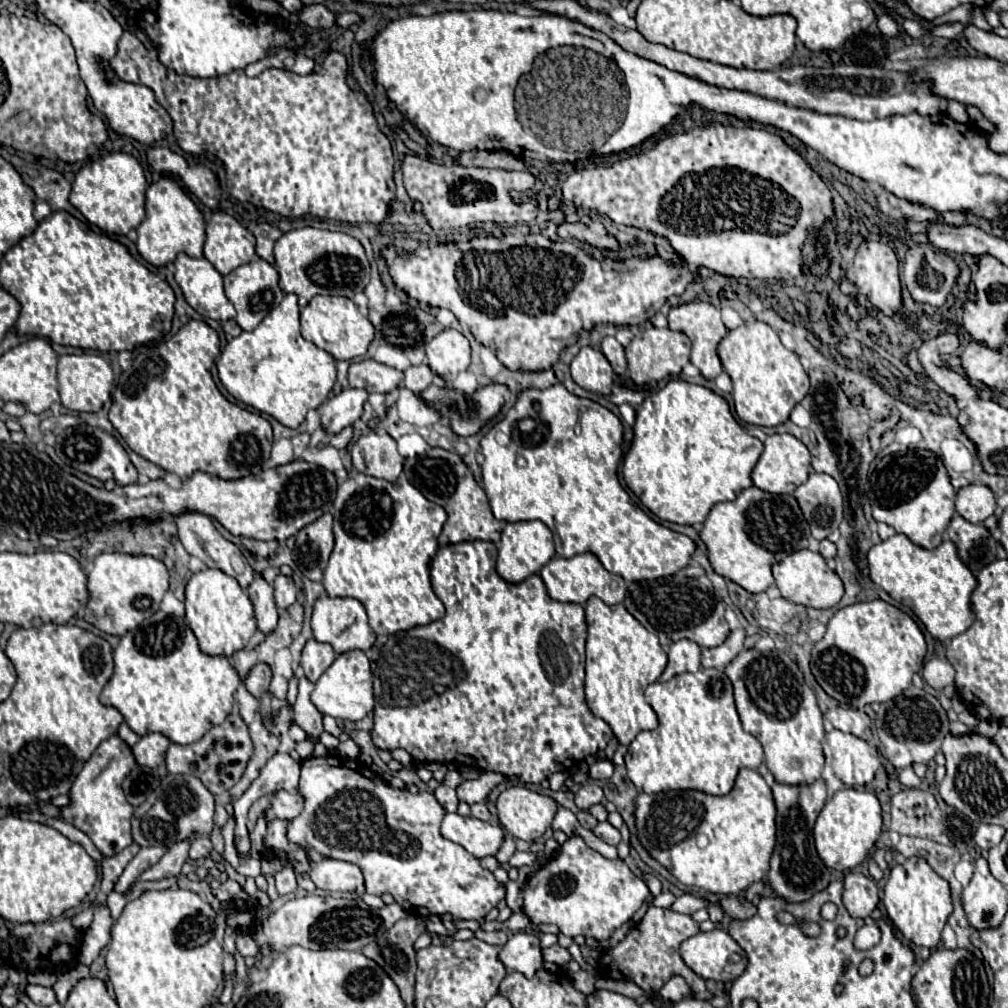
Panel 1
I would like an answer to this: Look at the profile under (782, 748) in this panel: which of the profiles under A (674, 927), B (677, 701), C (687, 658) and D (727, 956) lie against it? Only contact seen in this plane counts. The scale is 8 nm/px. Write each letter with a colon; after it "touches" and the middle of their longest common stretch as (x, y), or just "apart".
A: apart
B: touches (740, 718)
C: apart
D: apart

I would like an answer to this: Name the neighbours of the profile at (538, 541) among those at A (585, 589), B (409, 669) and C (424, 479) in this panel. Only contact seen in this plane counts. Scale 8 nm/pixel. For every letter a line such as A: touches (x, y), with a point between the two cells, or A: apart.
A: touches (546, 563)
B: touches (502, 577)
C: touches (501, 533)

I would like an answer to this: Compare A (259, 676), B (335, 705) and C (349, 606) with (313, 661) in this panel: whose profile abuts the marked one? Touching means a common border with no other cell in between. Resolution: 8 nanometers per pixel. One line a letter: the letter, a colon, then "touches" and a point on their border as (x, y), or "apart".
A: apart
B: touches (326, 669)
C: touches (326, 643)

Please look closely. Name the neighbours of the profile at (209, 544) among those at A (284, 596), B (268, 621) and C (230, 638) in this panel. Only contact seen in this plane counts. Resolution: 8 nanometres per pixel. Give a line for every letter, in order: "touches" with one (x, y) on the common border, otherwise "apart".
A: apart
B: touches (250, 583)
C: touches (229, 575)

